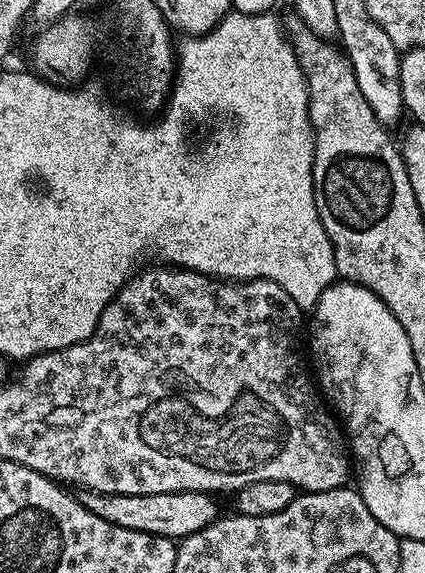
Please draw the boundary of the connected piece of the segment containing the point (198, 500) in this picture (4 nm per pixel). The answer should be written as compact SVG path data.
M84 491L78 500L94 511L98 519L114 523L114 527L126 527L130 531L146 531L150 535L183 539L202 531L221 516L216 506L217 498L211 493L155 493L154 495L110 495Z

